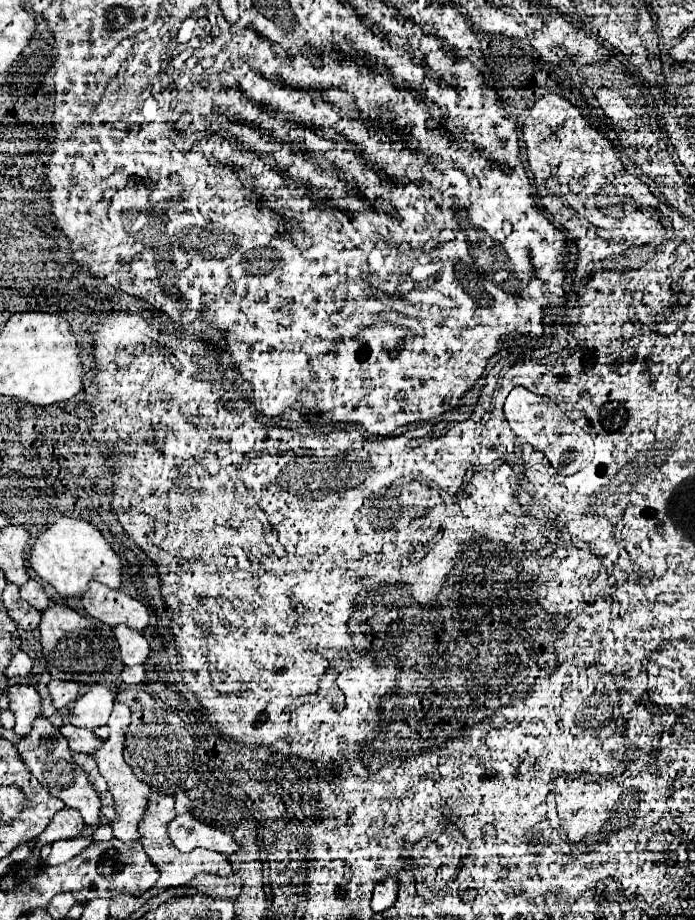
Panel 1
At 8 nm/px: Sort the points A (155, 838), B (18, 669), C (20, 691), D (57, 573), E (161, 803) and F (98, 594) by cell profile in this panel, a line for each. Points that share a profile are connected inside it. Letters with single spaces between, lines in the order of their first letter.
A E
B
C
D
F

